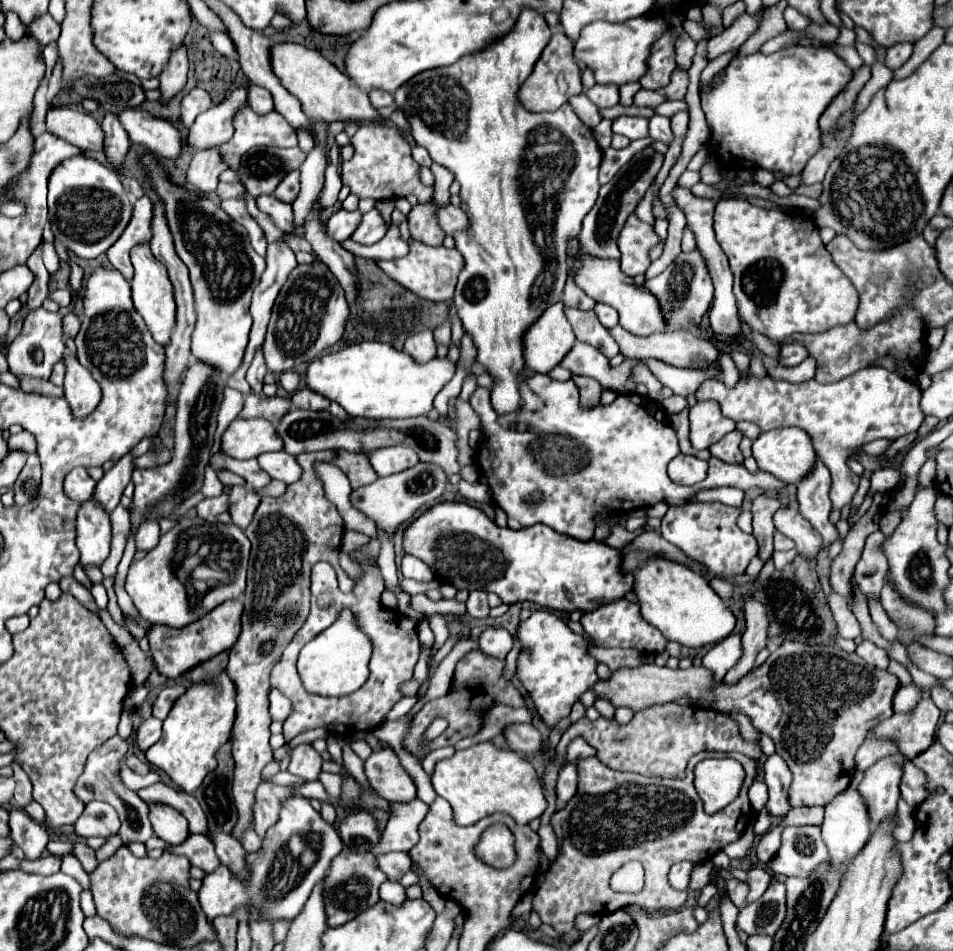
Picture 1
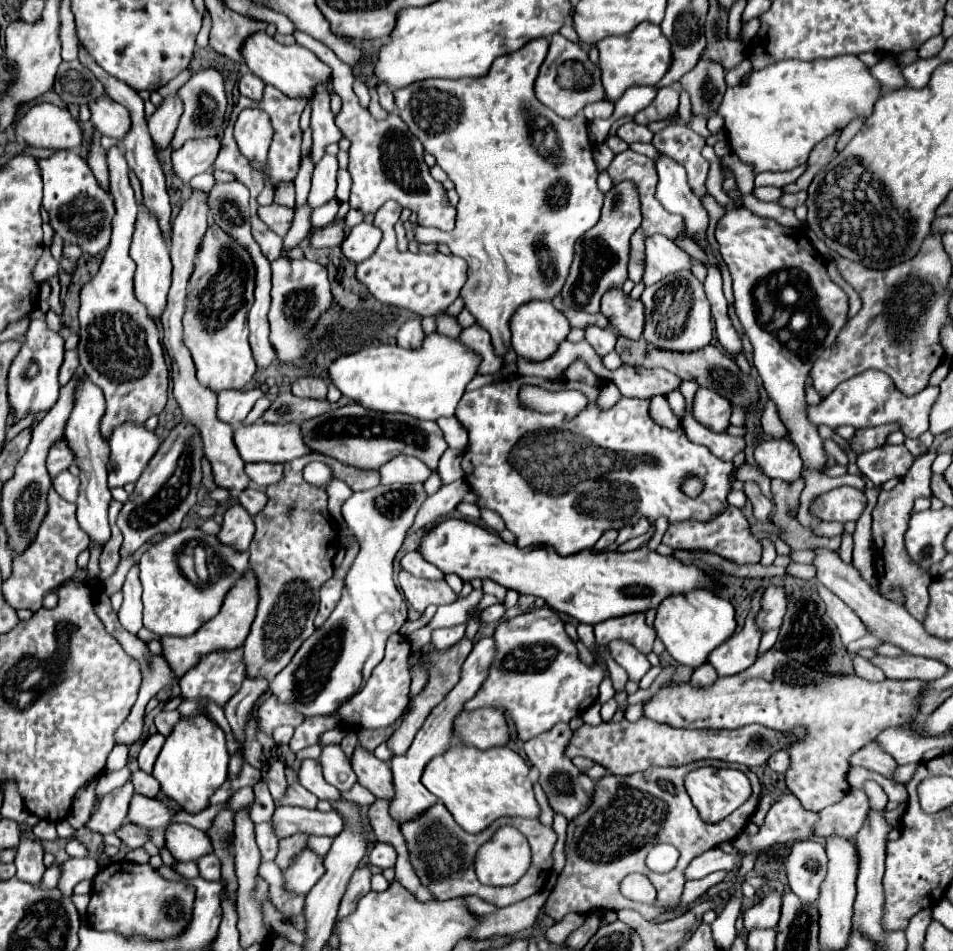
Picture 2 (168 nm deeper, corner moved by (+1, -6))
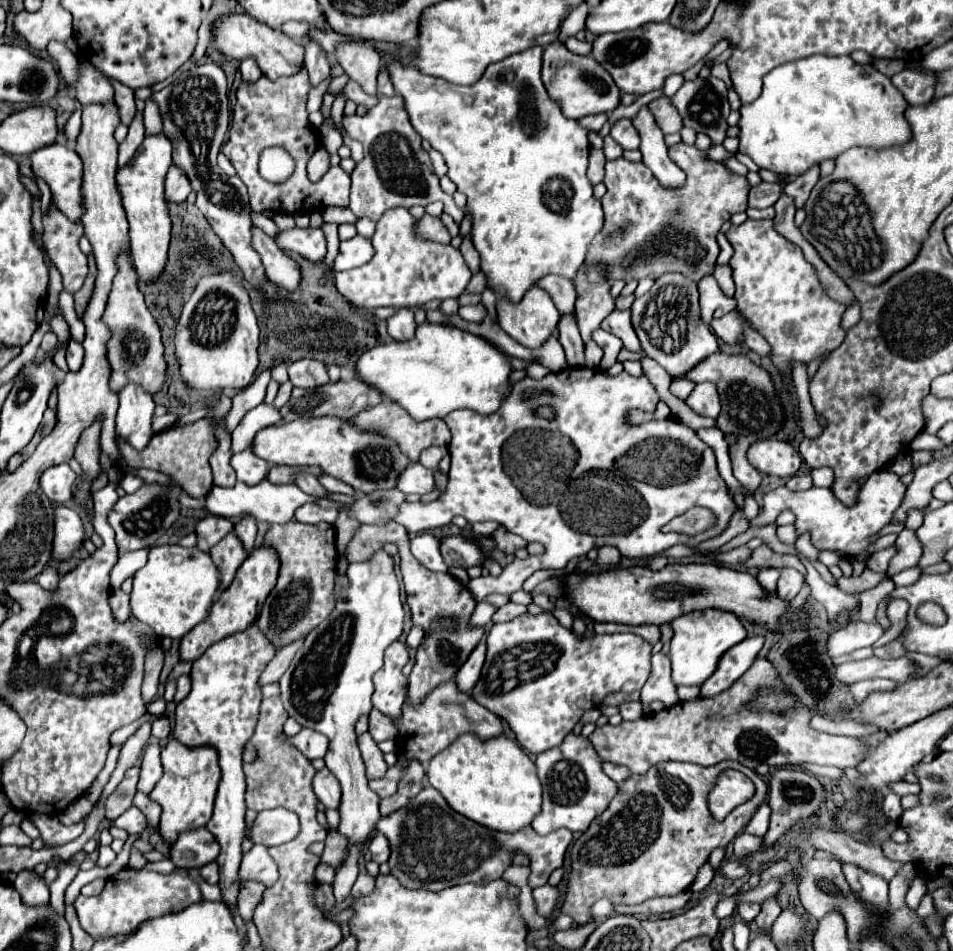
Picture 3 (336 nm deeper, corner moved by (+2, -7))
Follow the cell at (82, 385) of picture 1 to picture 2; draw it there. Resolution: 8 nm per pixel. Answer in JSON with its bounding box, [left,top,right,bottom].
[65,378,111,544]

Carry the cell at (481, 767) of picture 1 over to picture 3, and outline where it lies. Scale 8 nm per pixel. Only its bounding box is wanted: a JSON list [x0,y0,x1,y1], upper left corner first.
[426,733,542,831]

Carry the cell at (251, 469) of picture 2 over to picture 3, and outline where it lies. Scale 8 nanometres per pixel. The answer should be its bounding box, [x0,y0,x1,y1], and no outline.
[230,449,270,485]

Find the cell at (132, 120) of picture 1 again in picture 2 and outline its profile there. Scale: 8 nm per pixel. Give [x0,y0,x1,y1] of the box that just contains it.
[87,96,129,138]

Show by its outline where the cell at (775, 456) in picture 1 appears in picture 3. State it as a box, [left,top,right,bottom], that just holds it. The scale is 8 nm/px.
[748,439,800,477]

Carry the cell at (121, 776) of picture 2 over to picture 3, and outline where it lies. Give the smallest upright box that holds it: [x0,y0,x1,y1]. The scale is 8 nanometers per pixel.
[28,813,88,845]

